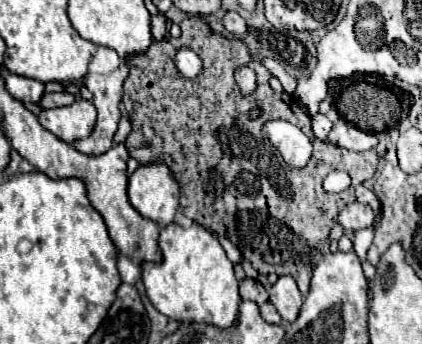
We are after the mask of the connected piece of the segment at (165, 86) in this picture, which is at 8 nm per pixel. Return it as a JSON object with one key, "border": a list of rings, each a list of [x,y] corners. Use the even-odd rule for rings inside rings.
{"border":[[[187,17],[181,21],[179,39],[165,35],[151,45],[147,55],[129,59],[123,105],[131,121],[131,133],[125,147],[141,165],[165,163],[169,167],[181,187],[179,211],[197,223],[201,223],[199,185],[227,183],[223,195],[227,195],[225,227],[229,239],[259,273],[291,275],[299,291],[307,295],[315,259],[329,237],[337,213],[355,201],[355,187],[375,175],[379,155],[375,149],[355,153],[319,141],[311,131],[311,117],[295,103],[293,95],[275,93],[269,87],[269,79],[271,73],[259,61],[253,61],[241,39],[209,33],[209,25],[203,19]],[[181,47],[195,51],[203,61],[203,69],[195,79],[181,77],[175,67],[175,53]],[[241,65],[255,69],[257,93],[253,99],[243,97],[235,85],[233,73]],[[257,107],[261,115],[255,119],[247,117]],[[267,119],[287,119],[309,135],[313,157],[303,169],[289,167],[279,151],[263,137],[261,127]],[[335,169],[347,171],[353,183],[341,193],[327,193],[323,179]]]}

